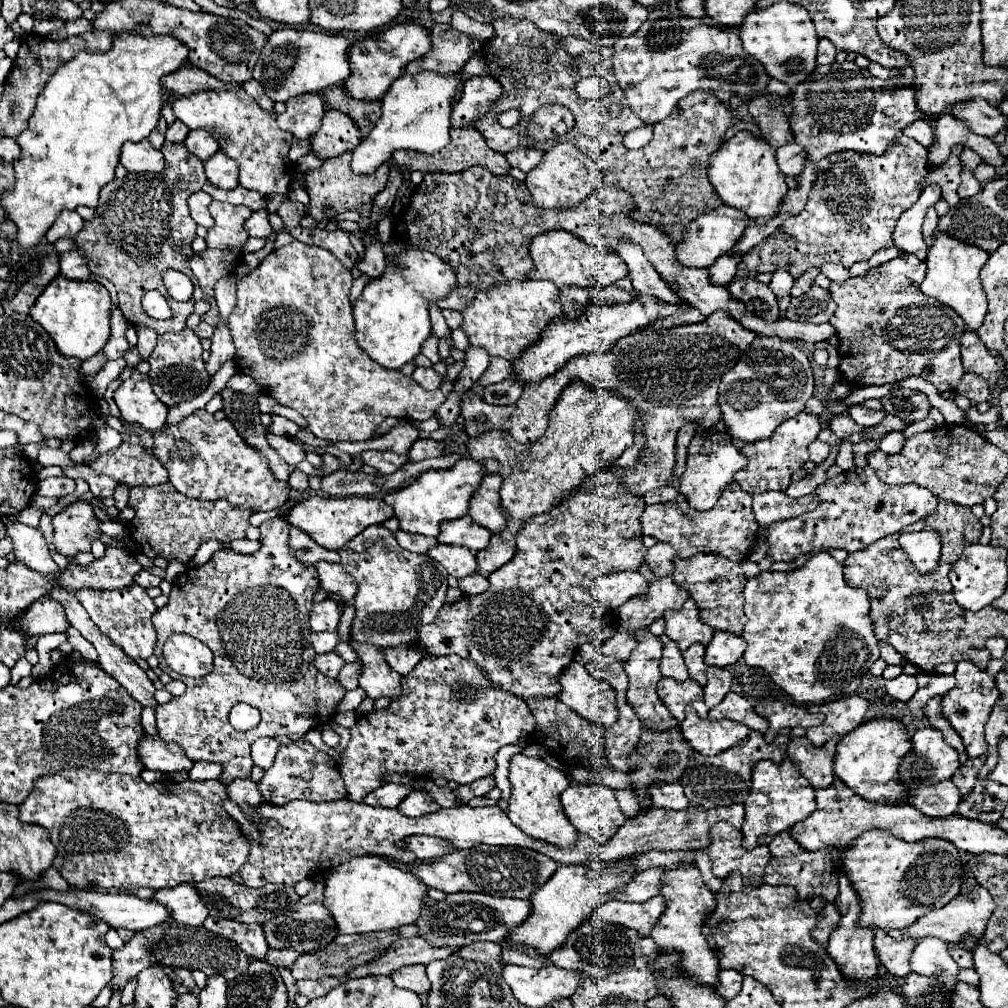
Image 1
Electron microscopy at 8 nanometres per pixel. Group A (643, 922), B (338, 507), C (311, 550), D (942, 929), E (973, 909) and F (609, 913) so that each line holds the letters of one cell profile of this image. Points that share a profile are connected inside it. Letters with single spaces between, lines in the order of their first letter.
A F
B
C
D E

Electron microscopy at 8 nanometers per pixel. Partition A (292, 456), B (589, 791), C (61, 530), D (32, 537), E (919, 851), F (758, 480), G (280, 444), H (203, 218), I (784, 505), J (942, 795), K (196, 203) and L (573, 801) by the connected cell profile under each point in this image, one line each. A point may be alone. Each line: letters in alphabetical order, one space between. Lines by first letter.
A G
B L
C
D
E
F
H K
I
J

